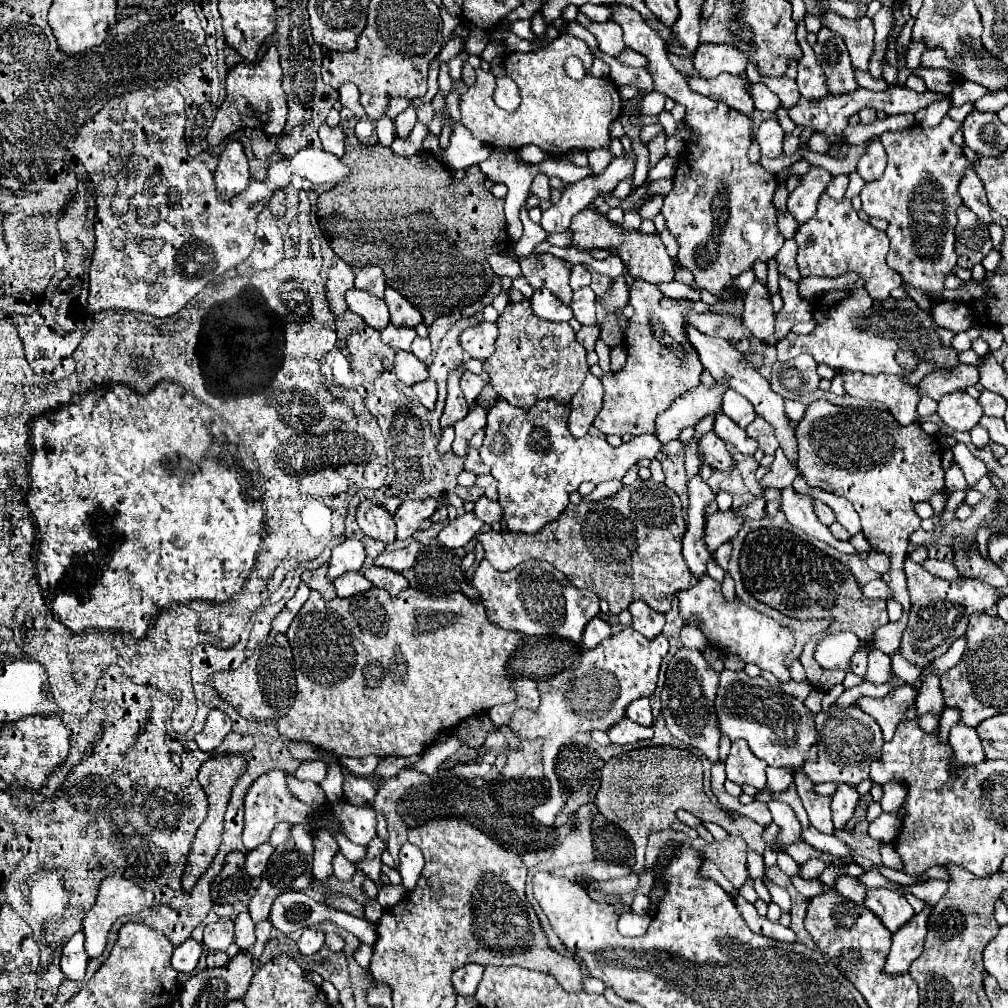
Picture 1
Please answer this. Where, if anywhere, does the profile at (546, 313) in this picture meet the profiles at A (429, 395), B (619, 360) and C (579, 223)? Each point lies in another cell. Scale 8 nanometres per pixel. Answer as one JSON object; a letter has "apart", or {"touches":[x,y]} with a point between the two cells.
{"A":"apart","B":"apart","C":"apart"}

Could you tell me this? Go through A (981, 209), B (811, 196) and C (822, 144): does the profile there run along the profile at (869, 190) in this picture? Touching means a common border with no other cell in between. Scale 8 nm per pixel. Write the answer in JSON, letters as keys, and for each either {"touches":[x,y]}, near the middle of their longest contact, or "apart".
{"A":{"touches":[959,183]},"B":"apart","C":"apart"}

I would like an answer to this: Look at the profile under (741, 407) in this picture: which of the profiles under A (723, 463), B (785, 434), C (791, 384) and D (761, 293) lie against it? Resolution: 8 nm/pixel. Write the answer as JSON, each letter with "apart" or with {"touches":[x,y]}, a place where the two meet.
{"A":"apart","B":{"touches":[746,399]},"C":"apart","D":"apart"}

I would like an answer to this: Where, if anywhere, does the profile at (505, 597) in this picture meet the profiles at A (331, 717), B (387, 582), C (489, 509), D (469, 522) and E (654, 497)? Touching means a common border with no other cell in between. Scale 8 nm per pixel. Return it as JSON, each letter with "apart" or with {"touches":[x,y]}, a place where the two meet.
{"A":{"touches":[497,623]},"B":"apart","C":"apart","D":"apart","E":{"touches":[552,565]}}

